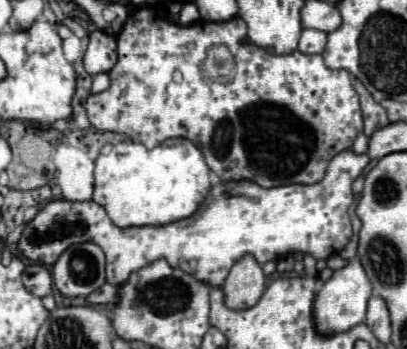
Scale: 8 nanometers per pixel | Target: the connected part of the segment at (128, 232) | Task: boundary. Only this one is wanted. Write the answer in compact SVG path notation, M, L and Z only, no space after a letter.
M344 150L330 160L326 176L320 182L310 184L310 186L286 184L286 186L262 188L252 180L220 182L210 188L208 196L204 198L204 202L198 206L198 210L192 216L172 222L172 224L164 224L164 226L118 228L110 222L104 208L98 206L96 202L76 204L76 202L66 202L66 200L52 200L34 216L34 220L30 220L24 226L18 248L26 258L50 266L58 260L60 252L64 252L64 248L68 244L92 240L106 254L106 282L110 282L110 284L116 282L116 286L118 286L124 280L128 280L130 272L136 272L136 270L144 268L146 264L152 264L158 258L166 258L168 264L172 264L172 268L182 268L196 280L206 282L210 286L222 286L232 264L244 254L252 254L260 264L264 264L268 260L280 260L280 258L288 256L290 252L310 254L316 260L320 260L320 258L326 260L326 258L338 254L352 238L352 224L350 224L350 216L348 216L348 206L354 202L352 184L364 172L364 168L368 164L370 164L370 158L366 154L356 154L352 150Z

